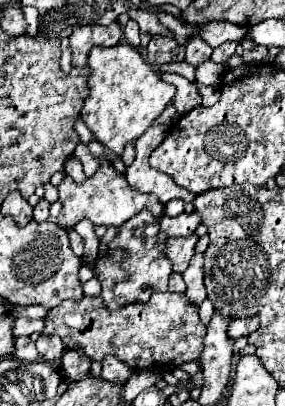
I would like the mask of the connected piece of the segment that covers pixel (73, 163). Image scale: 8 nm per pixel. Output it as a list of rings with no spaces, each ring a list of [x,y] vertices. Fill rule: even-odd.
[[[72,155],[67,161],[64,163],[64,170],[67,175],[71,176],[75,182],[84,182],[86,175],[83,172],[83,166],[81,161],[75,156]]]

